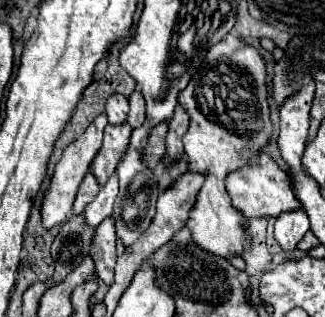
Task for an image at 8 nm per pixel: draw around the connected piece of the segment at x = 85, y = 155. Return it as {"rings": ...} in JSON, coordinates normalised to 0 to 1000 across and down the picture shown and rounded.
{"rings":[[[323,356],[305,363],[305,369],[268,401],[268,413],[262,413],[249,432],[237,432],[237,438],[194,476],[188,508],[169,521],[157,584],[151,584],[151,596],[145,596],[138,621],[132,621],[132,647],[126,647],[132,710],[138,710],[145,722],[157,722],[157,716],[175,710],[175,703],[194,703],[194,697],[218,678],[218,653],[225,653],[237,596],[243,596],[255,558],[268,552],[268,539],[274,539],[274,527],[280,527],[292,489],[298,489],[305,470],[311,470],[311,451],[317,451],[317,407],[323,407],[329,388],[335,388],[335,382],[329,382],[329,363],[323,363]]]}

